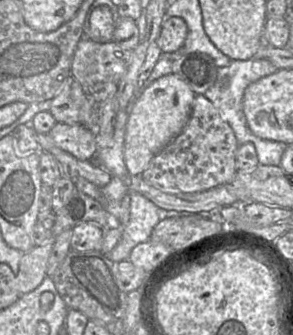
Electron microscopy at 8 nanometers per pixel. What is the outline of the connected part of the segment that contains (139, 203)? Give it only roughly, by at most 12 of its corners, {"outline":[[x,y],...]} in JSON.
{"outline":[[130,190],[130,211],[119,243],[106,256],[128,260],[166,215]]}

